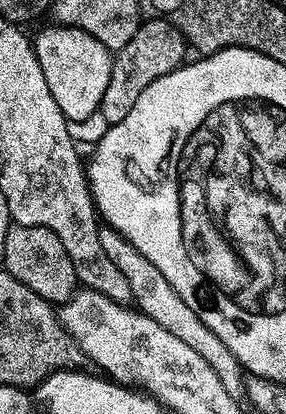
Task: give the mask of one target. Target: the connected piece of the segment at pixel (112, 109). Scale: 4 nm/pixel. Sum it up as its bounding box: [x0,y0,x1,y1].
[98,17,187,125]

